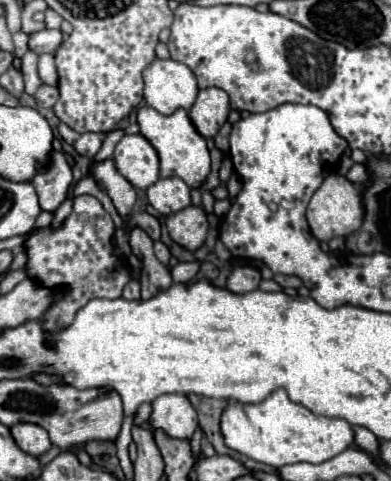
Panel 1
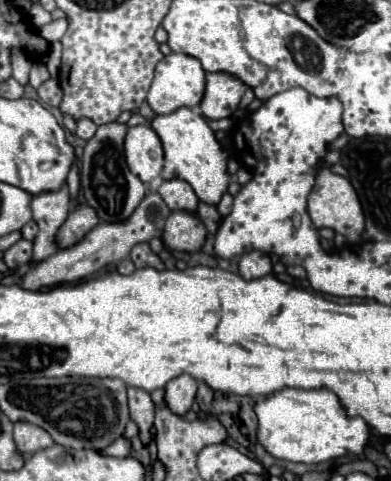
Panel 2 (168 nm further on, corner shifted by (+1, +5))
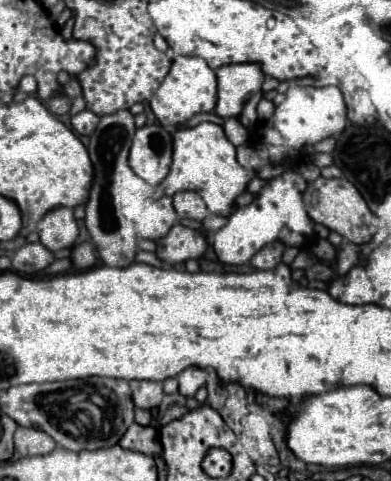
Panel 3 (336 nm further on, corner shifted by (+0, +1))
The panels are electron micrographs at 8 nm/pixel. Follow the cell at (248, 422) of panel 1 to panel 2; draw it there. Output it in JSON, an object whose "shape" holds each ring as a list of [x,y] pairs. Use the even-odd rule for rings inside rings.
{"shape":[[[283,389],[255,403],[259,419],[257,441],[277,459],[295,463],[323,463],[365,451],[371,429],[363,417],[347,417],[339,397],[329,389]]]}

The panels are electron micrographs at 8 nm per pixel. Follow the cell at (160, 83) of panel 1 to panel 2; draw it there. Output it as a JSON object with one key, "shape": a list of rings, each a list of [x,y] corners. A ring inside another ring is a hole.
{"shape":[[[171,53],[155,69],[155,79],[147,93],[147,103],[157,115],[167,115],[181,107],[191,107],[191,109],[197,107],[203,99],[203,93],[205,93],[205,71],[201,63],[195,57],[183,53]]]}

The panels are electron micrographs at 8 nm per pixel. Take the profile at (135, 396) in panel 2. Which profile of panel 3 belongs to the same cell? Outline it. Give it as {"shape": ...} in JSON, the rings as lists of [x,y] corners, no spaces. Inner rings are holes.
{"shape":[[[130,381],[130,387],[132,387],[132,399],[134,399],[134,405],[140,407],[140,409],[156,409],[160,403],[162,403],[162,383],[156,381]]]}

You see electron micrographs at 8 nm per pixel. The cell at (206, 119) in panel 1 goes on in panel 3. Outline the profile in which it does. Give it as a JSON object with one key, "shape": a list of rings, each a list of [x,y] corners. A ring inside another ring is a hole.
{"shape":[[[254,63],[246,65],[224,65],[216,71],[218,79],[218,99],[214,113],[218,117],[238,117],[244,103],[260,91],[262,85],[262,71]]]}

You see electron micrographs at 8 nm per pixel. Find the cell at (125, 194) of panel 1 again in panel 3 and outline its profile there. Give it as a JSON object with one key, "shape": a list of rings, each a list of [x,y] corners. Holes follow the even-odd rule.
{"shape":[[[118,111],[112,115],[106,115],[100,119],[96,131],[90,137],[88,143],[88,153],[90,161],[94,167],[94,179],[90,187],[90,195],[86,201],[86,229],[98,249],[100,259],[110,265],[124,269],[134,263],[134,255],[138,251],[138,235],[136,227],[130,219],[124,217],[120,199],[114,199],[114,195],[122,189],[122,185],[134,177],[130,165],[128,165],[128,151],[130,151],[130,141],[134,137],[134,117],[130,111]]]}

